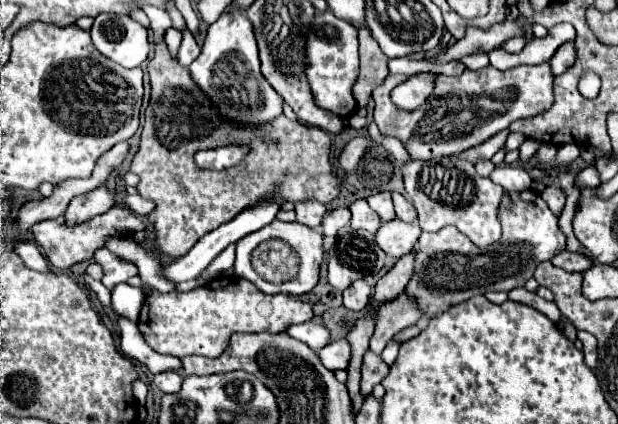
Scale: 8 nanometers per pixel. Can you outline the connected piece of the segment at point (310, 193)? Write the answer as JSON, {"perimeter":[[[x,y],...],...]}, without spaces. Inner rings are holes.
{"perimeter":[[[165,41],[155,45],[155,57],[149,61],[149,77],[151,101],[145,111],[141,145],[129,171],[141,179],[137,185],[139,195],[157,203],[157,209],[147,219],[155,225],[159,253],[173,259],[187,255],[205,233],[261,201],[283,205],[285,201],[317,199],[327,205],[339,197],[339,179],[333,175],[329,161],[331,139],[323,129],[291,121],[285,115],[275,117],[263,127],[231,123],[219,115],[209,95],[197,87],[189,67],[177,63]],[[223,143],[249,147],[241,165],[225,171],[197,167],[193,159],[197,151],[215,149]]]}

